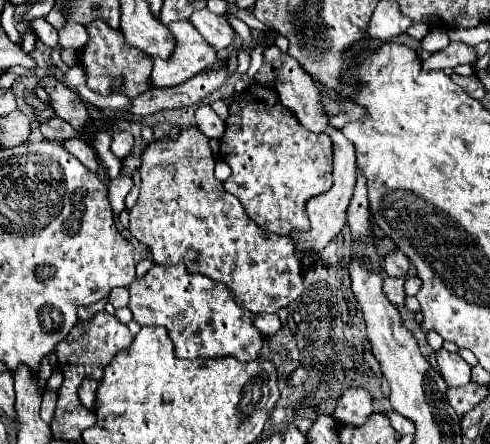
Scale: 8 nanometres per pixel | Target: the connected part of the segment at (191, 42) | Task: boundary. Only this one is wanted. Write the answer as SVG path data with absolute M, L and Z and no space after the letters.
M188 20L168 24L168 30L176 40L176 48L168 60L154 58L154 70L150 74L152 88L172 88L184 84L194 74L216 62L216 50L204 42Z

